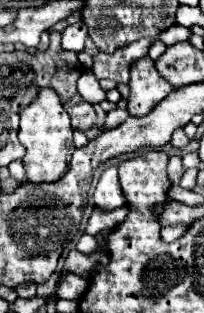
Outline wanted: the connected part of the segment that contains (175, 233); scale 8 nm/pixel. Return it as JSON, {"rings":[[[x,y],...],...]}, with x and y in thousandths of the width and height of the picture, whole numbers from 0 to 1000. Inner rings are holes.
{"rings":[[[843,719],[843,725],[804,725],[794,738],[784,738],[784,764],[794,770],[863,770],[863,764],[882,764],[902,744],[912,744],[912,732],[922,732],[922,719],[902,719],[902,725],[882,725],[882,719]]]}

